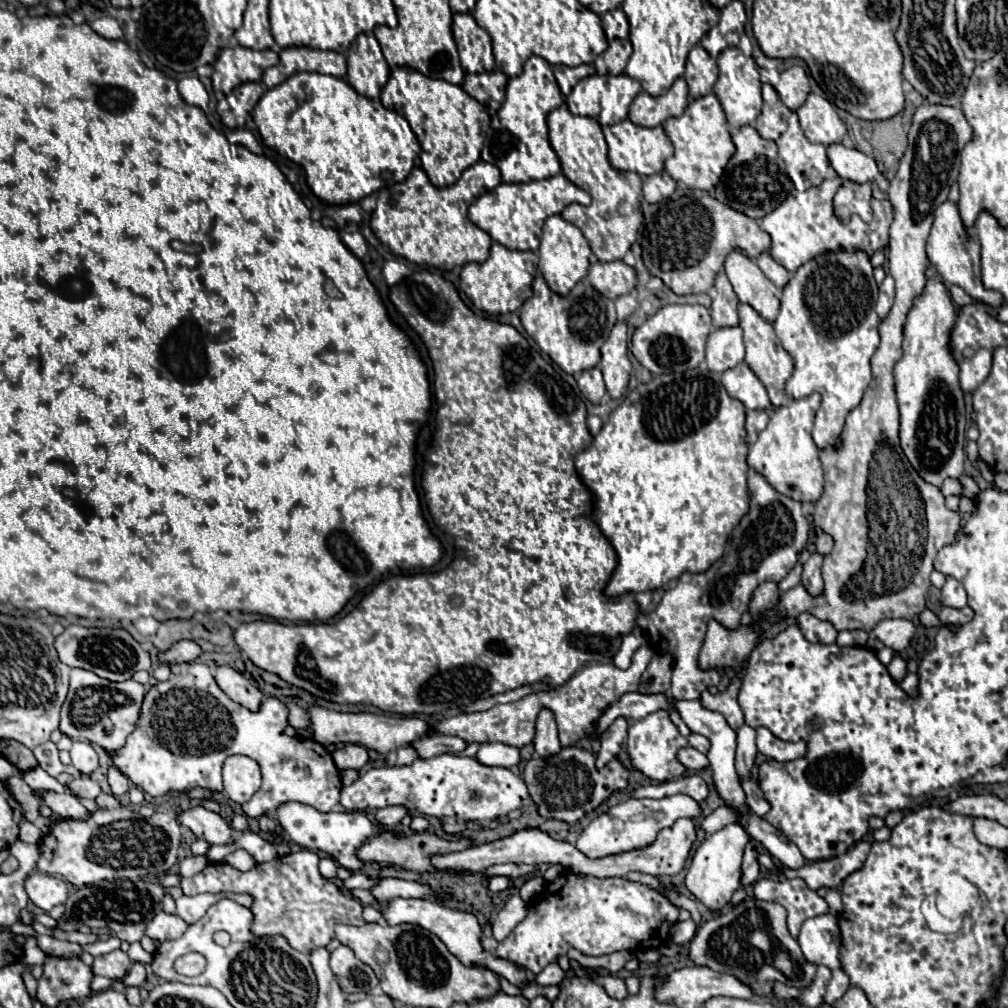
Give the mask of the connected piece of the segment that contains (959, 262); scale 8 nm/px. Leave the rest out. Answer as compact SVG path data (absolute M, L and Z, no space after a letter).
M944 201L934 211L934 223L932 223L932 231L930 231L930 237L928 237L926 253L928 253L930 263L938 269L938 273L942 275L942 279L948 285L960 285L970 297L974 297L980 303L1000 305L1004 301L1004 297L998 291L986 289L982 285L982 277L980 277L980 245L976 243L976 247L968 247L968 235L966 235L966 229L964 229L962 221L960 221L956 203Z

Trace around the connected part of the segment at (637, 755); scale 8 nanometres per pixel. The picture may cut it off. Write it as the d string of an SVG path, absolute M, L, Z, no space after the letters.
M660 709L650 713L646 719L640 719L636 723L632 723L628 727L628 741L626 741L626 749L628 749L628 757L632 761L632 767L638 769L642 775L646 775L648 779L656 781L656 783L666 783L672 781L676 777L682 777L688 769L678 761L678 751L682 747L694 747L702 753L708 753L708 737L700 735L700 733L690 733L688 737L682 737L680 731L676 729L676 725L670 721L668 711Z

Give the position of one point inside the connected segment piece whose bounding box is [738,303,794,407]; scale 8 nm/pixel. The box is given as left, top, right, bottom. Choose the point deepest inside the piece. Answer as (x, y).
(772, 364)

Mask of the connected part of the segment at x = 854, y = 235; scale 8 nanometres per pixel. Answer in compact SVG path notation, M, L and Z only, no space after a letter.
M828 179L817 187L808 187L804 191L795 189L790 191L788 199L780 203L772 213L768 213L764 219L760 219L760 227L772 237L772 247L770 255L776 263L786 267L790 273L794 273L802 263L808 259L824 253L824 251L834 251L834 249L854 249L854 247L864 247L868 255L872 255L878 249L884 249L888 243L888 227L892 223L892 205L888 199L872 199L872 209L874 217L870 223L862 221L860 217L852 217L850 223L840 223L832 215L832 197L836 189L840 187L840 179Z

